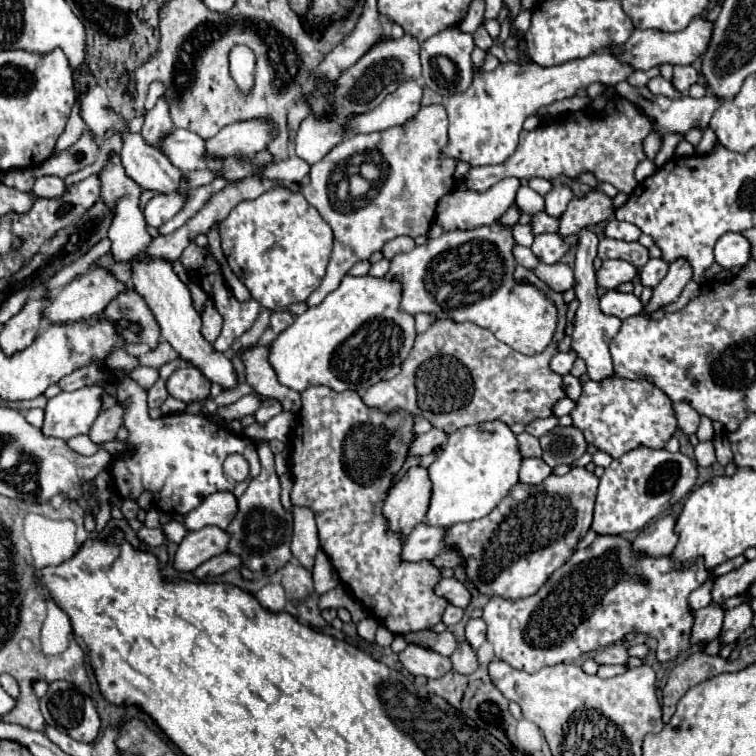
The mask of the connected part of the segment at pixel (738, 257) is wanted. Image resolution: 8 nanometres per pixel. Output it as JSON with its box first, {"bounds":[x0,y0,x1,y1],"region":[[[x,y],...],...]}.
{"bounds":[714,233,750,269],"region":[[[726,233],[716,241],[714,261],[722,269],[746,265],[750,259],[750,243],[740,233]]]}

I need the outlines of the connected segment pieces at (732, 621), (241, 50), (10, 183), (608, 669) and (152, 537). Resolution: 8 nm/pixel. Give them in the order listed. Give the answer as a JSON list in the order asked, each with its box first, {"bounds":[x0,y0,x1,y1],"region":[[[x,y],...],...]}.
[{"bounds":[720,603,752,647],"region":[[[742,603],[742,605],[726,611],[724,625],[722,625],[722,631],[720,631],[722,647],[736,641],[750,627],[750,621],[752,621],[752,609],[750,609],[748,603]]]},{"bounds":[230,45,256,93],"region":[[[234,45],[230,49],[230,75],[236,81],[238,89],[242,93],[248,93],[254,87],[254,67],[256,67],[256,55],[246,45]]]},{"bounds":[2,169,34,191],"region":[[[12,169],[12,171],[8,171],[8,173],[4,173],[4,177],[2,177],[2,183],[6,185],[6,187],[12,187],[12,189],[16,189],[16,191],[32,191],[32,187],[34,187],[34,175],[32,175],[32,171],[30,169]]]},{"bounds":[598,665,628,679],"region":[[[600,665],[600,667],[598,667],[598,675],[600,675],[602,679],[616,677],[616,675],[624,673],[624,671],[628,671],[628,667],[626,667],[626,665]]]},{"bounds":[136,527,166,547],"region":[[[142,527],[142,529],[136,531],[136,535],[138,535],[138,539],[144,541],[148,547],[158,547],[158,545],[166,543],[166,537],[164,537],[162,529],[146,529],[146,527]]]}]

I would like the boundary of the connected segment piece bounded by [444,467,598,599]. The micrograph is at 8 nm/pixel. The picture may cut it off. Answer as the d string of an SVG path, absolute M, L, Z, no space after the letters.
M582 467L570 469L562 477L550 475L540 485L516 483L490 515L446 529L444 543L464 559L466 579L482 595L530 597L568 561L576 543L588 533L596 489L598 477Z

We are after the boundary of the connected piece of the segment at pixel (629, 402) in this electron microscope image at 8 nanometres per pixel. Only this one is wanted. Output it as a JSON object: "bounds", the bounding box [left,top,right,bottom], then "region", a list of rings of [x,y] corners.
{"bounds":[570,375,678,459],"region":[[[614,375],[602,381],[586,381],[570,417],[572,425],[584,433],[586,441],[608,453],[612,459],[618,459],[640,445],[664,449],[678,427],[672,401],[666,393],[656,389],[650,381],[630,381]]]}

